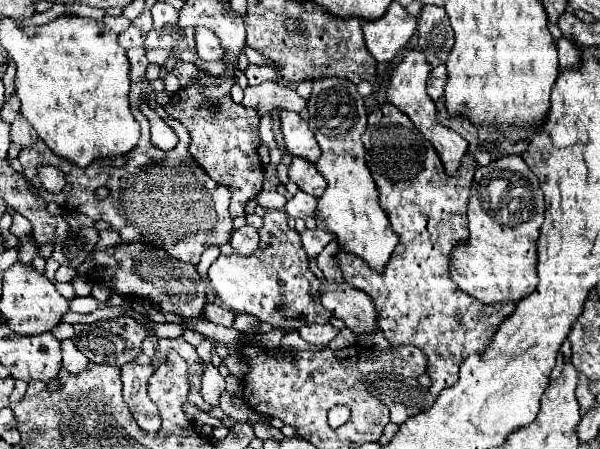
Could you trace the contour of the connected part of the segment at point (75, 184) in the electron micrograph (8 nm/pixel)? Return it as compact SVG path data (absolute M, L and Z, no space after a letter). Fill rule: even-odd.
M136 113L140 125L142 125L142 137L138 141L136 147L136 155L132 155L132 159L128 159L128 163L124 167L120 167L120 171L116 171L116 167L108 167L108 171L104 171L104 167L72 167L72 163L64 163L64 159L56 159L56 155L52 155L52 151L48 151L48 147L44 147L44 141L38 141L34 147L22 149L18 159L24 167L24 177L38 189L38 193L46 199L46 201L56 201L58 205L62 205L64 209L74 209L74 211L82 211L88 217L96 219L96 221L108 221L112 225L112 229L116 229L122 237L122 241L146 241L152 243L156 247L164 247L168 251L168 255L198 265L200 255L204 253L206 247L210 245L222 245L228 241L232 227L232 217L228 213L228 203L230 203L230 191L228 187L220 187L218 183L212 183L212 179L208 179L208 175L204 175L204 169L196 165L196 161L190 157L190 135L186 131L186 127L182 127L178 121L174 121L172 117L168 117L170 127L176 131L176 135L180 137L180 143L176 149L172 151L160 151L156 147L152 147L150 143L150 123ZM44 163L44 165L54 165L56 169L60 169L66 177L66 185L60 193L48 193L38 175L36 175L36 167ZM98 187L108 187L110 195L104 201L98 201L94 197L94 191Z

